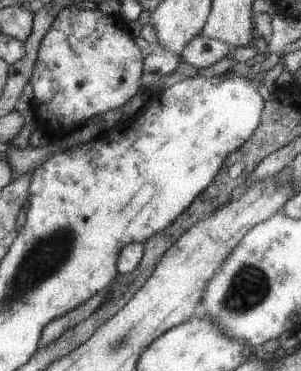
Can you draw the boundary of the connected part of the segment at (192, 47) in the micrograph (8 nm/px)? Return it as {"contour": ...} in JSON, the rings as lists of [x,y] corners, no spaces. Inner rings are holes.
{"contour":[[[200,34],[185,46],[183,61],[197,69],[204,69],[223,60],[233,50],[235,50],[235,46],[229,46],[221,40],[207,38]]]}

